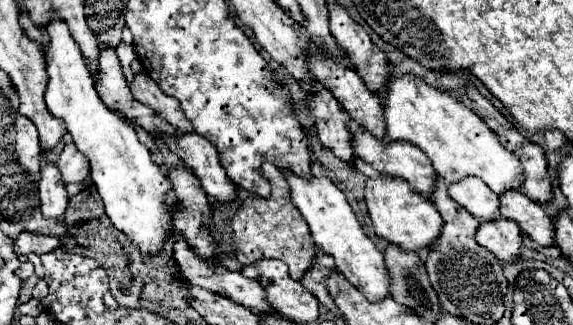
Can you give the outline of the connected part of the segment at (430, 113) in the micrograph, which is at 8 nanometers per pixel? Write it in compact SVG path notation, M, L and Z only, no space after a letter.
M389 64L383 110L387 124L385 138L417 144L447 184L461 180L463 176L479 176L495 194L519 188L523 170L517 156L501 146L495 132L473 110L445 90L429 86L421 76L409 72L399 74L395 66Z

